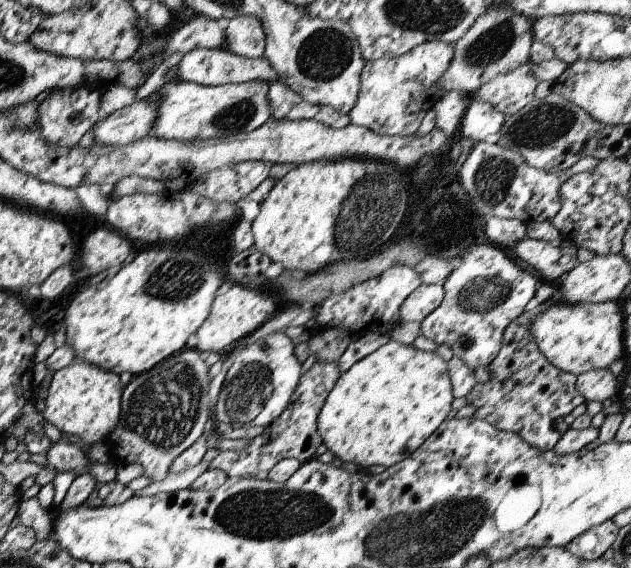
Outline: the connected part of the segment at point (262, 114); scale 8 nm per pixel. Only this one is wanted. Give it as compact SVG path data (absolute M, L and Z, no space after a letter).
M256 79L246 83L227 83L219 86L205 86L194 82L166 81L158 90L158 115L151 129L151 135L158 139L220 139L248 134L272 119L270 101L266 99L270 91L268 81Z

